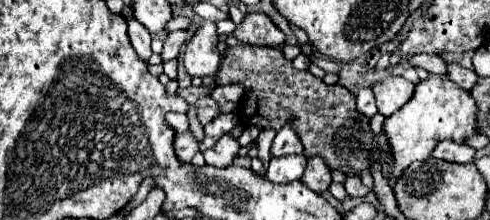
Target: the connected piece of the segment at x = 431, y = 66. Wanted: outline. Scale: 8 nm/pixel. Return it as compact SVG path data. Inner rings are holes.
M414 55L408 59L412 67L422 67L428 73L434 75L444 75L446 73L446 61L440 55Z

